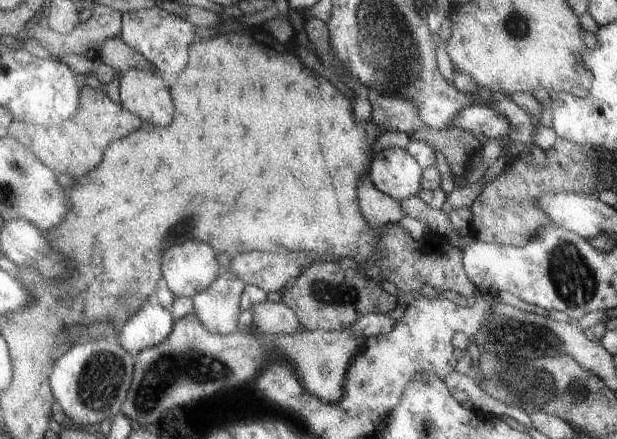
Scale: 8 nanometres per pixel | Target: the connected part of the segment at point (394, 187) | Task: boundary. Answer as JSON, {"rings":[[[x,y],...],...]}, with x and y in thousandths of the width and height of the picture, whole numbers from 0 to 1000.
{"rings":[[[622,339],[609,349],[596,403],[619,440],[658,458],[674,449],[687,417],[687,380],[661,339]]]}

